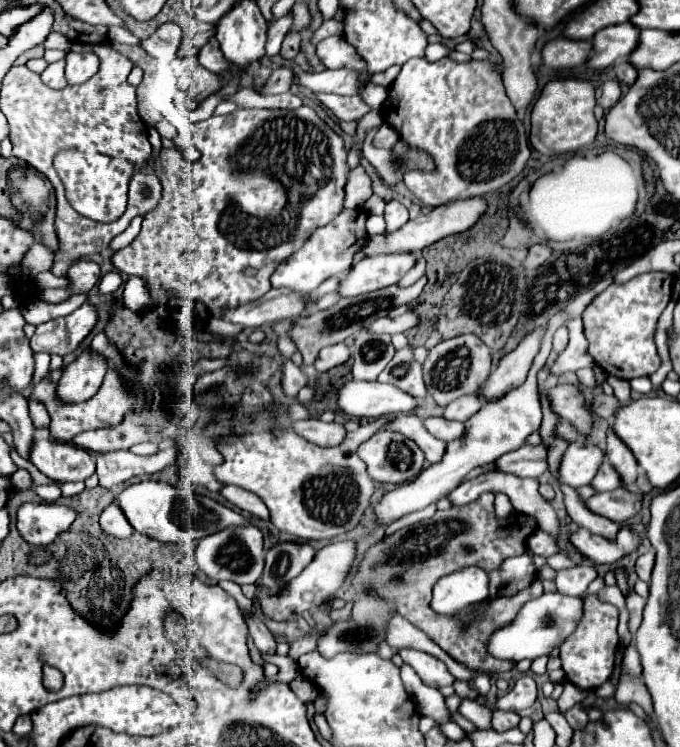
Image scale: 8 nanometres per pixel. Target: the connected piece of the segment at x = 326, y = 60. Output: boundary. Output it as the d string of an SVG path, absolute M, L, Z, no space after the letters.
M342 35L328 37L316 45L316 57L326 69L354 69L366 71L366 63L356 55L354 47L344 41Z

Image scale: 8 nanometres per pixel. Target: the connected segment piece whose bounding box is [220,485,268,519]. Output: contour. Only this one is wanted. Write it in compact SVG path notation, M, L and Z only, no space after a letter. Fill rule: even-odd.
M234 485L222 487L222 489L220 489L220 495L222 495L226 501L230 501L232 505L236 505L238 509L252 513L252 515L258 517L258 519L268 519L268 509L266 509L264 501L262 501L258 495L246 491L246 489L242 489L242 487L234 487Z

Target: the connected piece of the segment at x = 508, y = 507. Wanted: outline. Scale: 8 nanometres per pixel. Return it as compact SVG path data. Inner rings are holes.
M496 493L496 517L506 519L512 513L514 513L514 507L512 507L510 499L506 495L502 495L502 493Z

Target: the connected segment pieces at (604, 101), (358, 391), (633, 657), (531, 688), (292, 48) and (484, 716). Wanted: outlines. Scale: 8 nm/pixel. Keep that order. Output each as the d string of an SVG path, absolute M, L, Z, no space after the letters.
M606 81L604 85L602 85L602 97L600 97L600 105L604 107L604 109L610 109L620 97L622 97L622 87L620 87L620 83L618 81Z
M348 381L338 389L338 407L350 417L382 417L410 413L420 405L406 391L378 381Z
M634 641L624 649L624 669L626 675L618 681L618 691L614 695L620 707L628 707L630 703L638 703L648 715L652 715L652 699L644 683L640 681L640 655L636 651Z
M531 673L522 674L522 677L512 685L512 689L502 695L494 709L504 709L504 711L522 711L532 707L537 699L538 686Z
M286 33L286 39L282 43L282 49L280 49L280 55L284 59L292 59L298 55L298 49L300 49L300 37L298 33Z
M462 699L458 711L470 719L472 723L476 723L480 729L488 729L490 727L490 717L492 717L492 709L482 707L480 703L472 701L472 699Z

